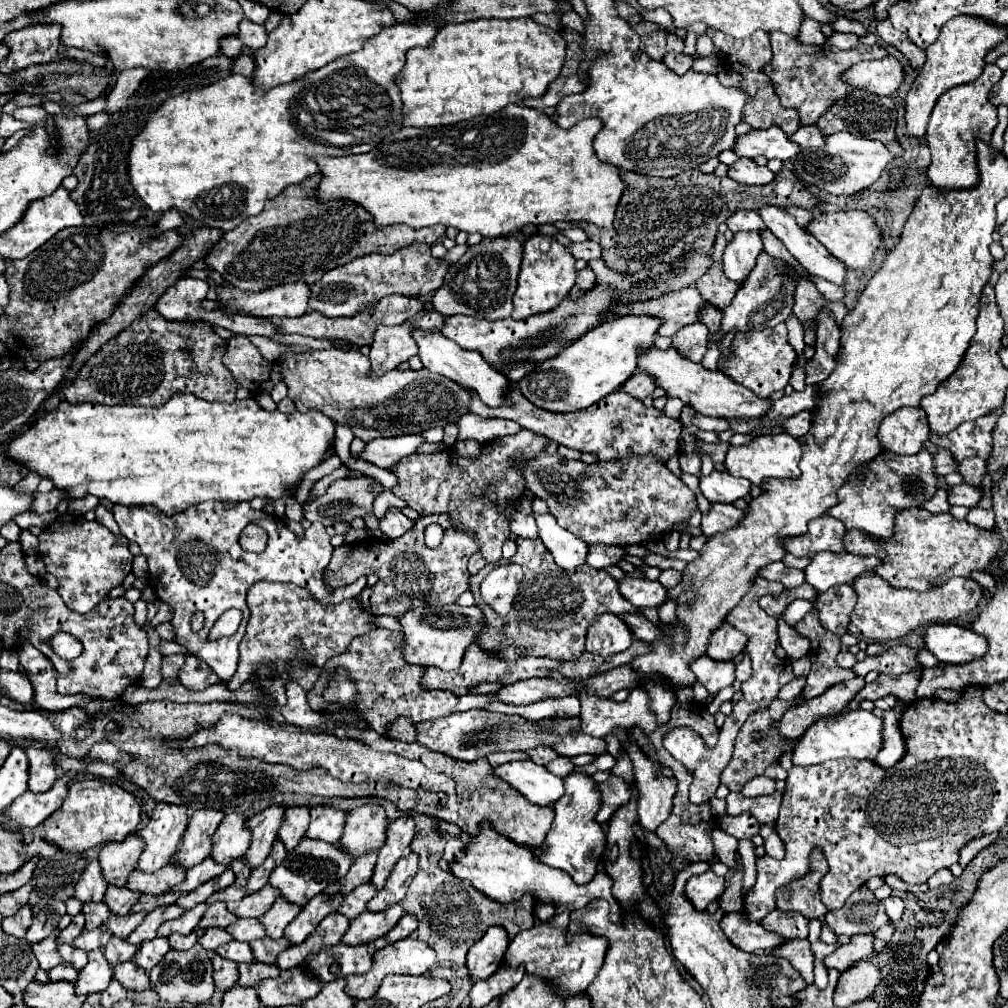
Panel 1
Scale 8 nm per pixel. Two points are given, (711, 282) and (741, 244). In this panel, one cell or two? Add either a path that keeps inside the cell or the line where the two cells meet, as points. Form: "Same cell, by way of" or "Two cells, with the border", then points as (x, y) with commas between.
Two cells, with the border (728, 243), (722, 257), (724, 273), (727, 275), (727, 278), (729, 278), (729, 280), (732, 280), (733, 282), (738, 282), (740, 285)

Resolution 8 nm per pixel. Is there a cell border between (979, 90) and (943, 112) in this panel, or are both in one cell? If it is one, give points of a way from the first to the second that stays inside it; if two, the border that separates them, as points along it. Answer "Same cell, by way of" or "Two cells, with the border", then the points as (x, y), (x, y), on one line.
Same cell, by way of (955, 101)

